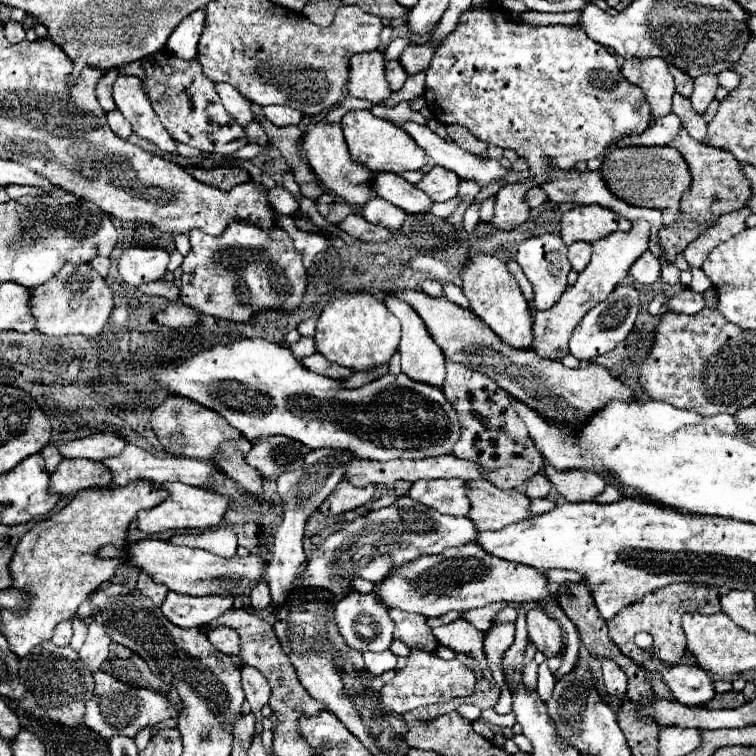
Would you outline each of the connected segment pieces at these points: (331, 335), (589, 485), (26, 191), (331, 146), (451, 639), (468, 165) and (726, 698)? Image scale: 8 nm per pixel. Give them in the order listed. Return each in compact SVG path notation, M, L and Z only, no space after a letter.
M353 292L341 300L331 300L317 322L315 346L321 356L339 366L351 368L353 372L369 372L373 368L389 364L397 352L401 336L399 320L387 310L387 306L371 294Z
M543 464L545 474L567 502L589 502L603 492L605 480L595 472L555 472L551 464Z
M7 186L5 190L7 190L11 200L17 200L21 196L43 196L43 194L47 194L47 190L33 188L33 186Z
M317 120L307 126L307 132L303 134L303 150L307 156L307 164L313 168L317 178L329 188L333 194L341 196L353 206L363 206L367 200L375 198L377 194L369 186L369 178L373 176L367 168L361 164L355 164L349 156L345 136L341 132L341 124L329 124L325 120Z
M465 616L457 618L451 624L443 624L443 626L433 628L433 634L435 634L435 638L439 640L441 646L447 646L455 652L461 652L465 656L479 660L484 678L494 684L491 670L485 660L485 654L483 654L485 634L479 632Z
M403 122L403 124L399 124L399 128L409 132L409 136L427 152L427 156L435 164L439 164L447 170L453 170L461 178L473 178L479 182L479 186L487 186L495 178L503 178L505 184L513 184L513 182L521 182L527 176L527 172L499 174L499 170L481 170L479 156L471 156L469 152L463 152L455 142L447 142L447 140L439 138L427 126L421 126L415 122Z
M727 692L727 694L717 694L711 702L705 704L705 708L739 708L747 700L743 692Z

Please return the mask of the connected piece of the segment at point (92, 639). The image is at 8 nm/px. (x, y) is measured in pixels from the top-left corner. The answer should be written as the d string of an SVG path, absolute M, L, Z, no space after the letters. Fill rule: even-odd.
M91 622L85 644L79 650L81 660L87 664L87 668L91 672L99 672L101 664L107 660L109 644L111 644L111 640L109 640L109 634L105 632L105 628L97 622Z

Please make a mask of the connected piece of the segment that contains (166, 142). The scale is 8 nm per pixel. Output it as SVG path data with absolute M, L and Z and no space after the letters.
M119 74L117 80L115 80L115 84L113 84L113 98L115 98L117 108L131 122L133 132L137 136L153 142L155 146L159 146L165 152L177 154L175 140L163 128L163 124L159 122L157 114L151 108L151 100L145 94L145 90L143 90L141 84L143 82L137 76Z

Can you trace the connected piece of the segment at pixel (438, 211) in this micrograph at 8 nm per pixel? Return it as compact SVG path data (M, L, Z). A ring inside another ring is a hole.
M453 198L449 202L443 202L443 204L433 204L429 212L423 212L423 216L415 216L415 220L425 220L427 216L435 216L435 218L445 218L449 216L455 208L459 206L459 198Z

